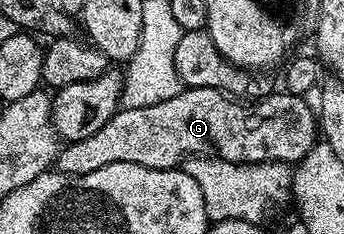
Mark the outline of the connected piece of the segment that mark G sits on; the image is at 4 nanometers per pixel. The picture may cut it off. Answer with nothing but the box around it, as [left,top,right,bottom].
[56,87,319,175]

